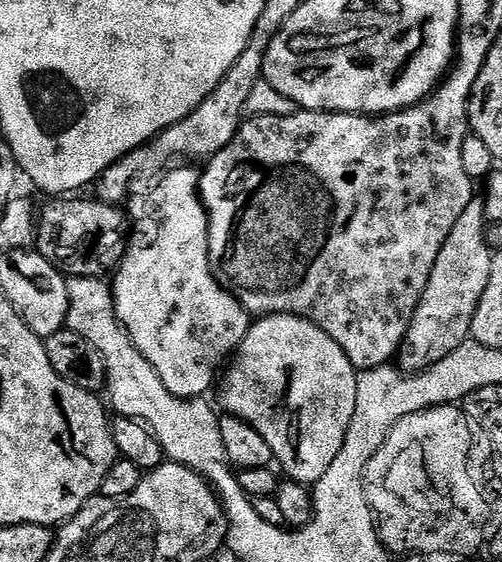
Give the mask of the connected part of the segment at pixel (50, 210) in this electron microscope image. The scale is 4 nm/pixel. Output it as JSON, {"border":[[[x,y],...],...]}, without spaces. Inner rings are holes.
{"border":[[[62,195],[47,200],[50,202],[43,209],[41,206],[36,217],[36,251],[62,270],[67,278],[102,279],[113,274],[124,259],[132,225],[119,206],[97,199],[81,201],[80,198],[78,195]]]}

